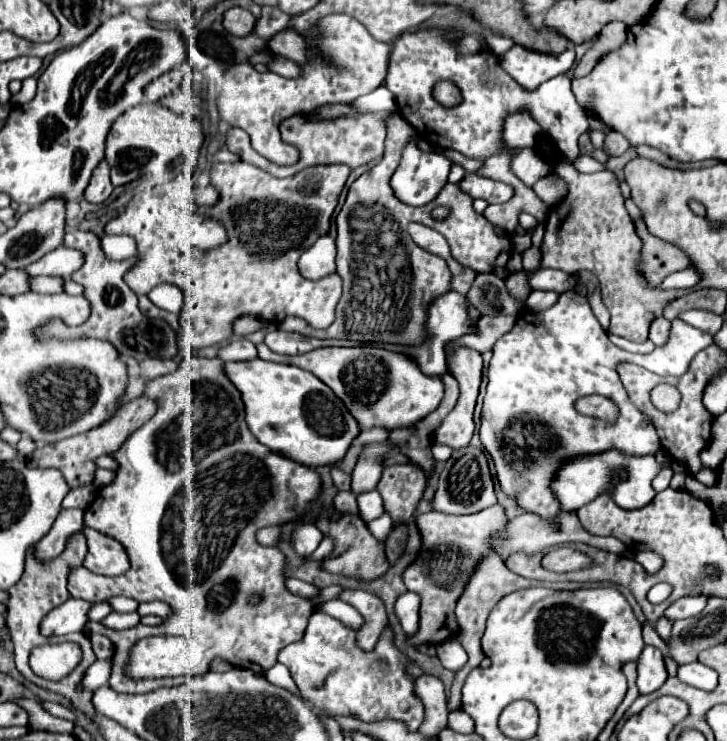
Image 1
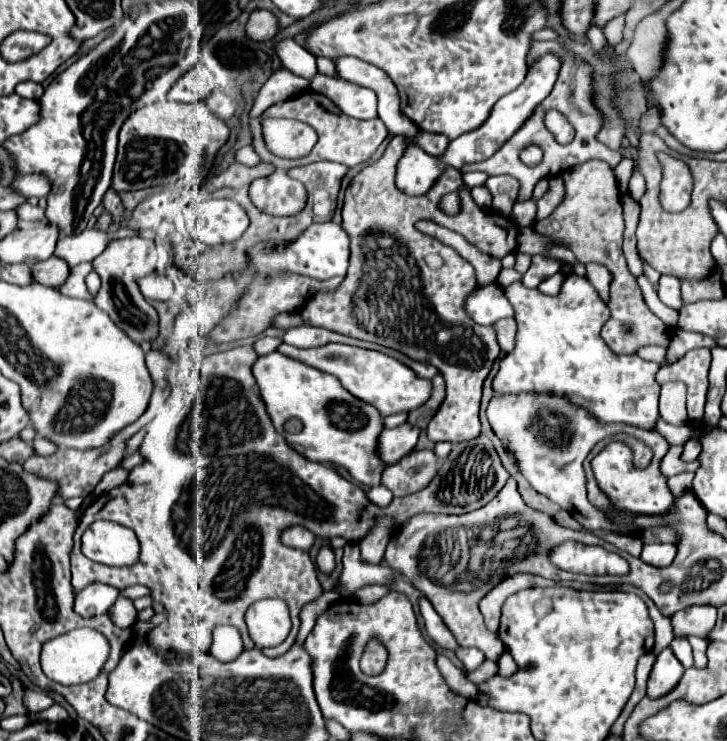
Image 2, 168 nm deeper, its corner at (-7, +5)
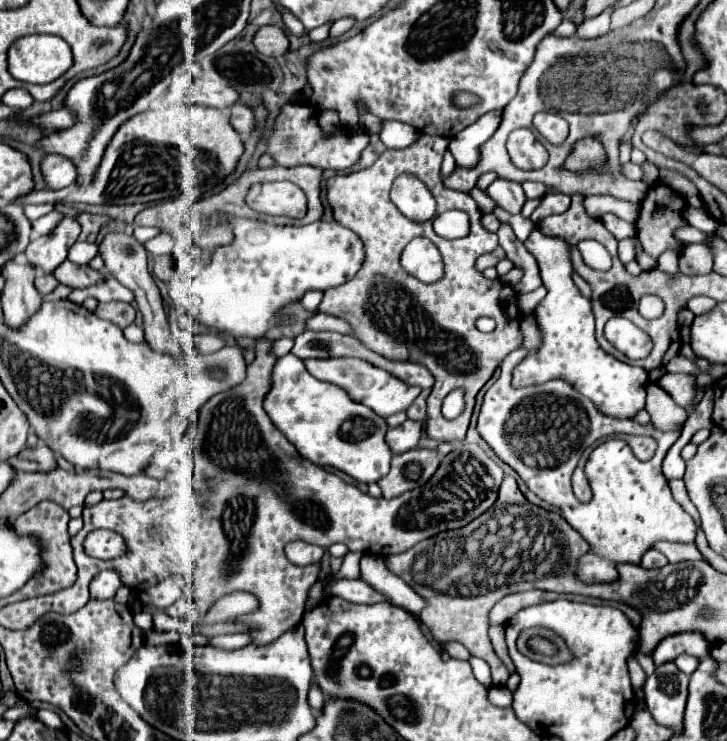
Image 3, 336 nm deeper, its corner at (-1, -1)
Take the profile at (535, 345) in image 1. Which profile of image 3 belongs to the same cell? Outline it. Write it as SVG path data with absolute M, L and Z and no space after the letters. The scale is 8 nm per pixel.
M535 228L525 240L525 248L539 264L543 286L547 286L547 296L533 312L541 332L541 344L513 368L511 384L515 388L525 388L549 382L549 378L563 378L577 392L587 396L601 414L617 420L633 420L637 412L645 408L647 370L619 362L599 348L595 340L591 302L581 296L579 288L571 280L571 246L563 238L545 236Z

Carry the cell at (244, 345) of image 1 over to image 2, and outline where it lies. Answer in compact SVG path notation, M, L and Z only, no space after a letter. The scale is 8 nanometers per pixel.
M259 338L255 342L255 350L263 356L263 354L269 354L269 352L275 352L279 346L281 346L281 338Z

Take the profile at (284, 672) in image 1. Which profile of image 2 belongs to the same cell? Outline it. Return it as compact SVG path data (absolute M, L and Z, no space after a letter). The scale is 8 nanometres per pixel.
M324 591L316 600L306 604L300 613L301 626L298 632L295 644L303 644L311 630L313 629L317 618L340 599L335 591Z

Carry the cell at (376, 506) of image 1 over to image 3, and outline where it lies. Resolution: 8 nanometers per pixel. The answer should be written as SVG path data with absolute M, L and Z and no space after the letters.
M287 354L275 362L271 372L271 388L263 406L271 422L309 462L333 466L365 484L379 482L387 476L391 462L389 446L385 442L387 422L365 404L351 400L343 388L313 378L305 370L303 360L293 354Z

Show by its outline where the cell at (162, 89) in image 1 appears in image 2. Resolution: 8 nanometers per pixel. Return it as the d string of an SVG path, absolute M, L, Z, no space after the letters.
M201 64L181 76L175 86L169 90L169 100L177 102L195 102L207 98L207 74L201 72Z

